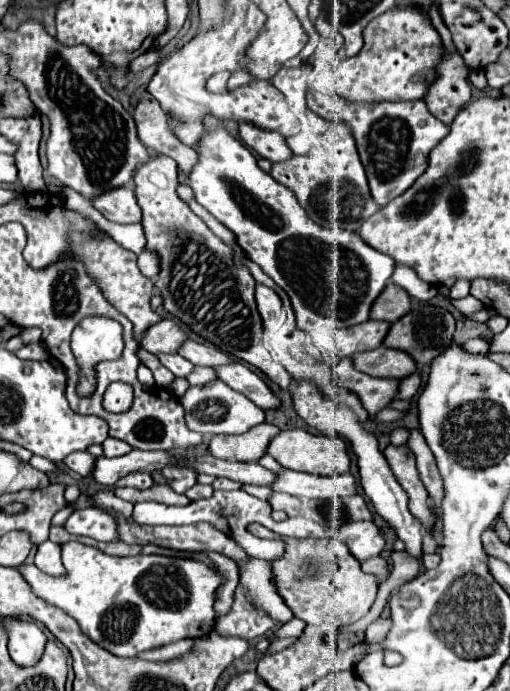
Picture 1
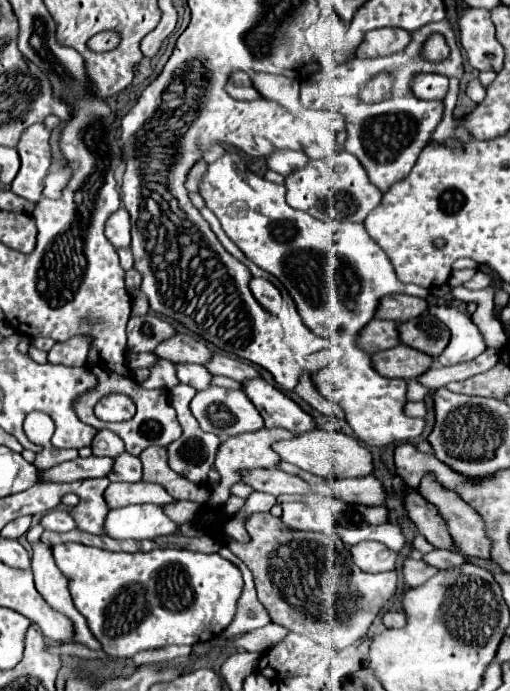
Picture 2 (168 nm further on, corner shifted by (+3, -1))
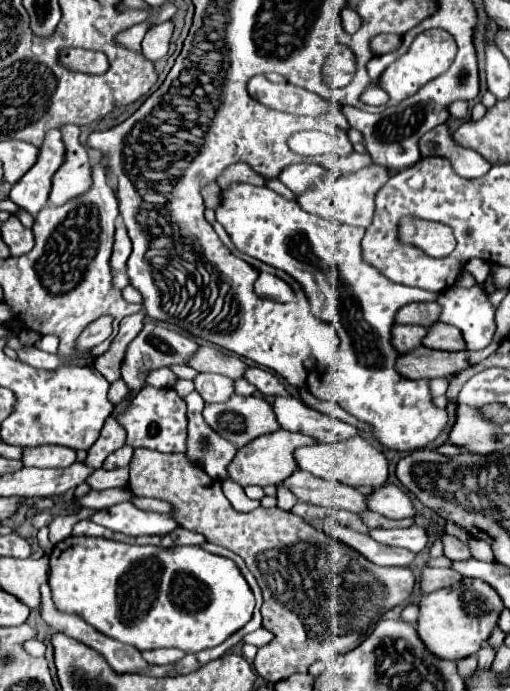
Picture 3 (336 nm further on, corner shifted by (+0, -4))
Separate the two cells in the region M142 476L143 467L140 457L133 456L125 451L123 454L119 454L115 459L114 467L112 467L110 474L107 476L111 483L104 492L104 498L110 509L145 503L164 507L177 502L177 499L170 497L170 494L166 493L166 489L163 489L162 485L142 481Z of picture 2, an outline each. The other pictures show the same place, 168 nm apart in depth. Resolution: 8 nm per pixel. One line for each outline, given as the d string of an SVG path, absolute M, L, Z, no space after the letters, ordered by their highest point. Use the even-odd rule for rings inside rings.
M125 452L119 454L115 459L114 467L112 467L108 480L111 483L115 482L129 482L134 483L142 481L143 467L140 457L133 456Z
M146 481L110 483L106 487L104 498L110 509L145 503L164 507L177 502L177 499L166 493L162 485Z

